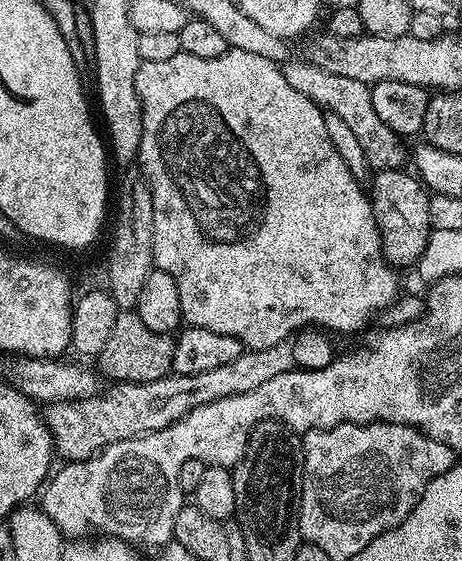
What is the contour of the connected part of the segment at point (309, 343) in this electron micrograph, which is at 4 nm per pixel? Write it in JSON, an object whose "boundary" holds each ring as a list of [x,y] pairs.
{"boundary":[[[308,327],[294,334],[293,339],[273,347],[245,351],[233,359],[233,363],[224,363],[213,371],[201,371],[201,375],[168,375],[156,381],[115,383],[108,393],[100,391],[80,401],[52,401],[46,406],[45,420],[54,452],[58,456],[60,453],[64,462],[84,461],[113,443],[161,431],[197,407],[205,407],[229,395],[253,391],[253,387],[261,387],[261,383],[269,383],[269,379],[290,369],[329,367],[333,352],[326,336],[330,337],[318,328]]]}

